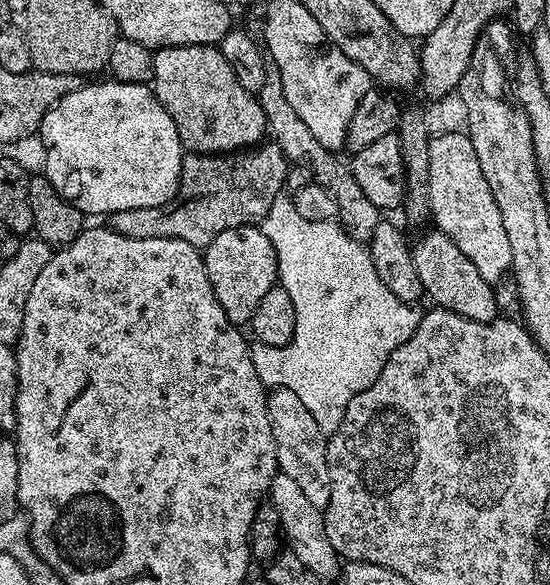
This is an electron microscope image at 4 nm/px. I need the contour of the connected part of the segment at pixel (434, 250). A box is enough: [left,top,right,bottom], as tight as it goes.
[411,229,500,323]

